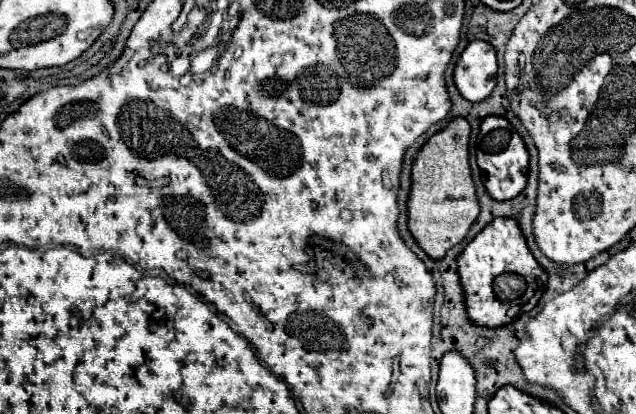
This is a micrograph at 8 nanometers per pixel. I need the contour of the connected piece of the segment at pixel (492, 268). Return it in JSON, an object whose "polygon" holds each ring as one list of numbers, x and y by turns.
{"polygon":[[494,219,486,225,460,253,458,275,468,319,478,327,508,325,510,307,520,307,520,313,528,313,532,309,530,303,536,305,548,279,526,247,526,239,514,219]]}

